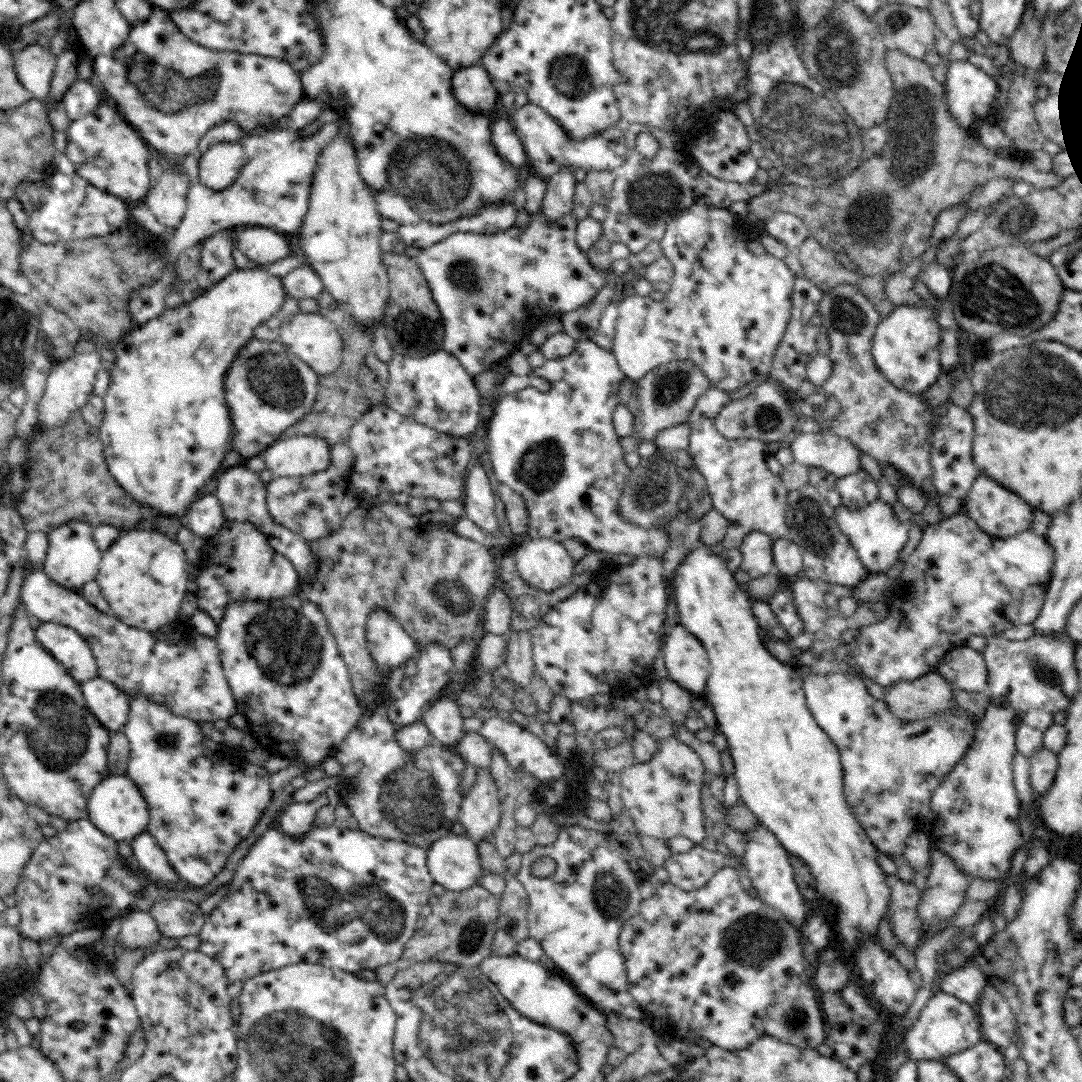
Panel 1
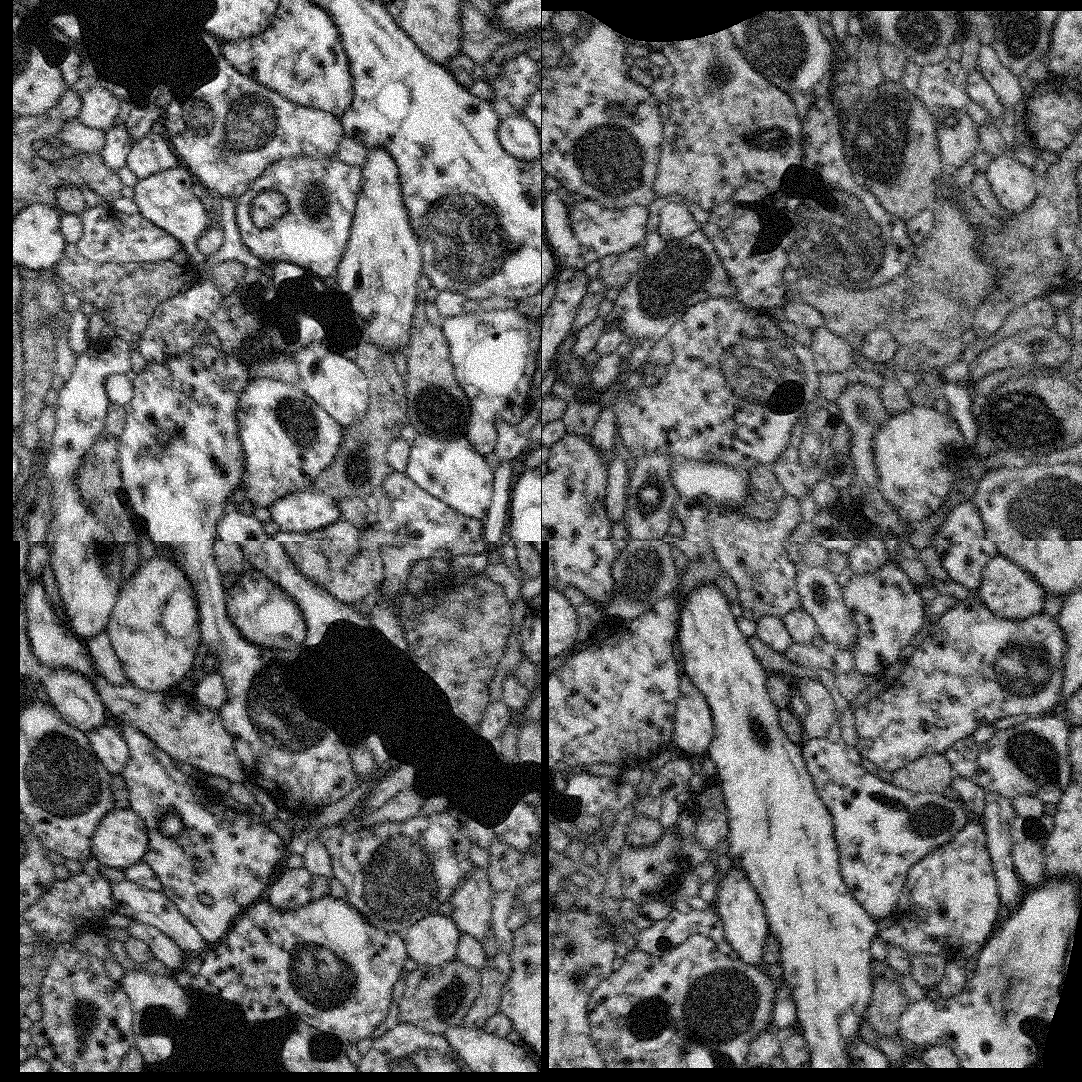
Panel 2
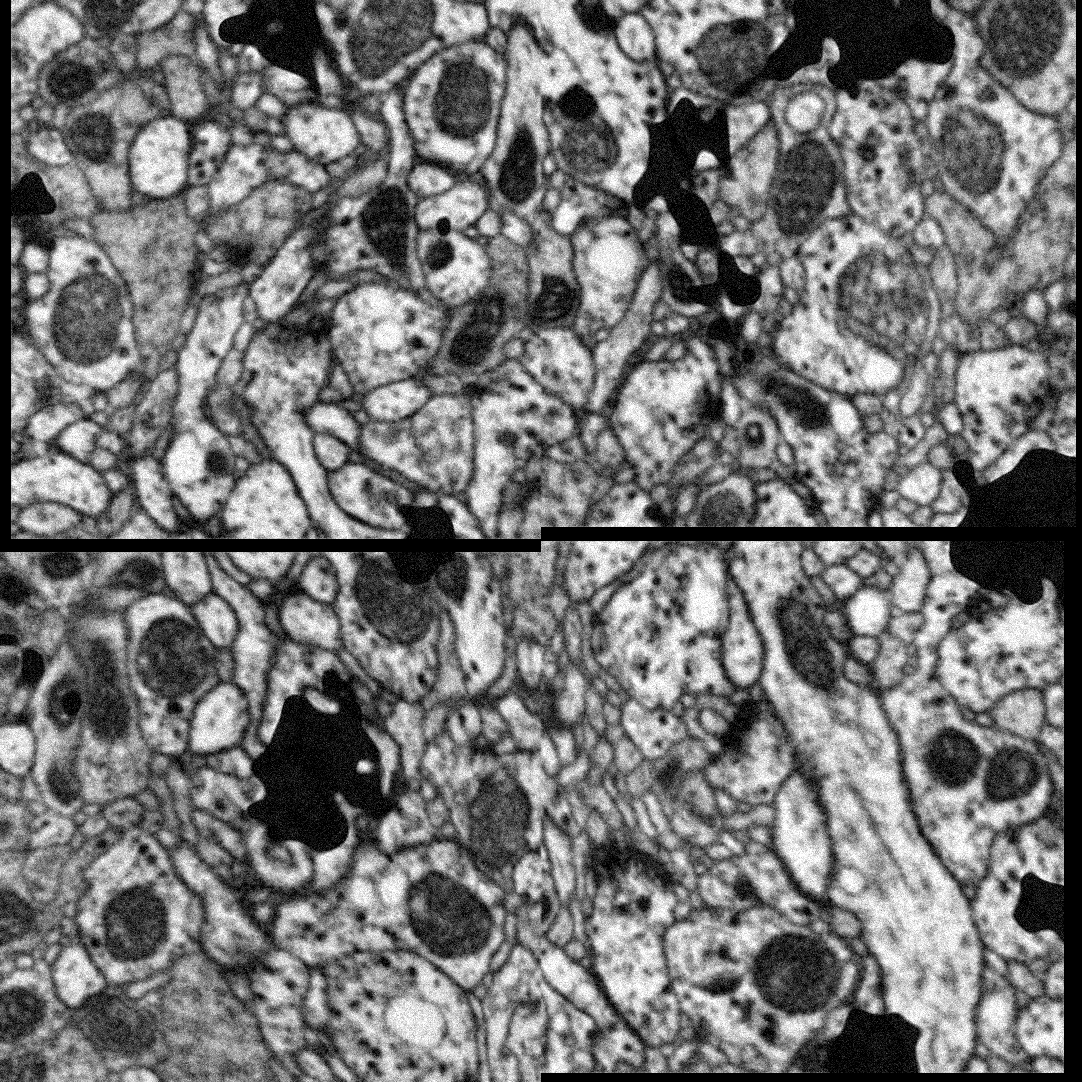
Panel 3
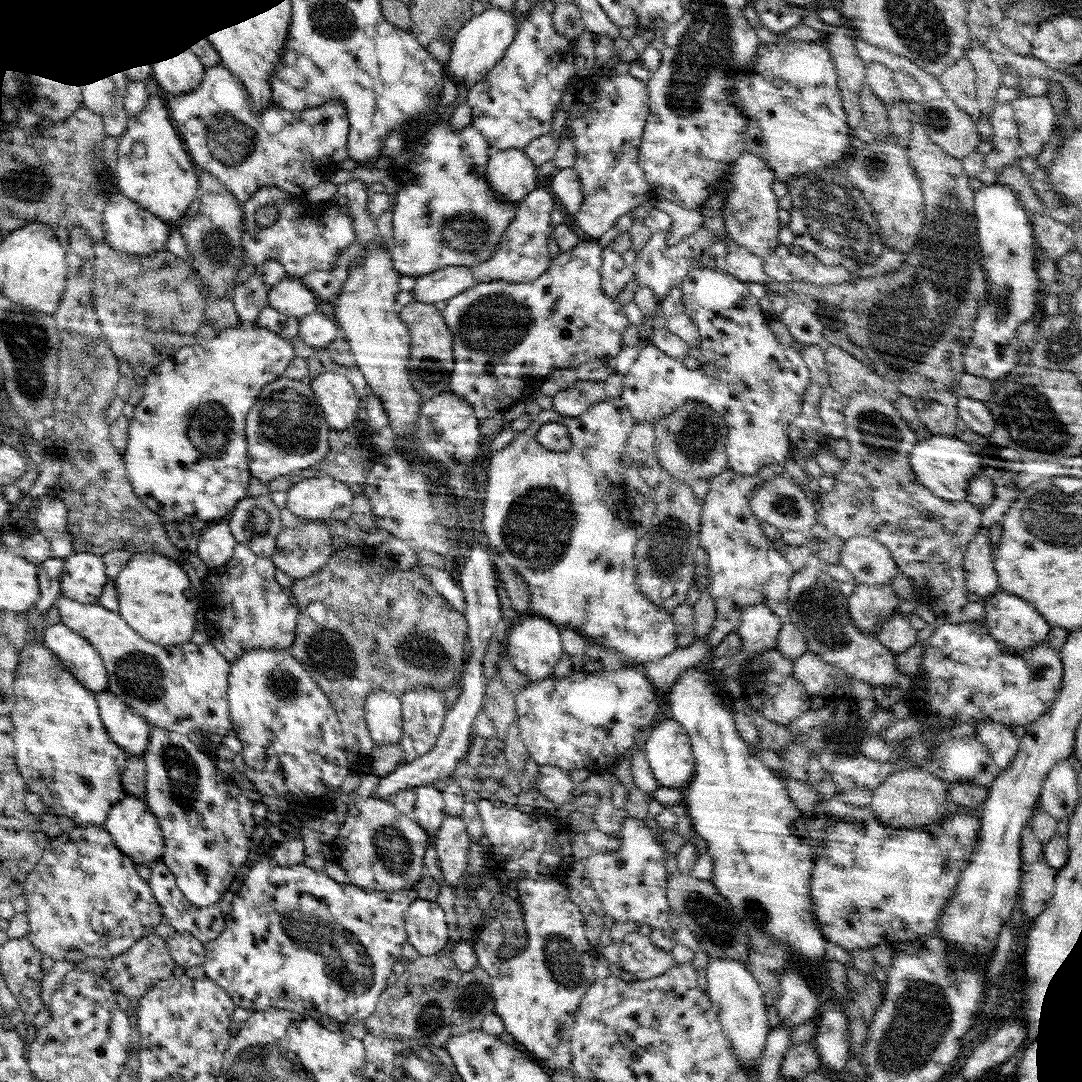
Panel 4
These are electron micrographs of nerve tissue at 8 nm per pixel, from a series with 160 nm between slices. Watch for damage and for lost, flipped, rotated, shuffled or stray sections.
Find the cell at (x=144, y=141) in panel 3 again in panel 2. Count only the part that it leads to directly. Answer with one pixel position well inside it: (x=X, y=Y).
(x=32, y=238)

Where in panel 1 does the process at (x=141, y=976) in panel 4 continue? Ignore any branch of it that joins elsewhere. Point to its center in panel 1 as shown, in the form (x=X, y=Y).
(x=140, y=931)

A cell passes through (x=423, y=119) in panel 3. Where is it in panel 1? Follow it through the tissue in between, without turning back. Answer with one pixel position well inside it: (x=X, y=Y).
(x=274, y=190)

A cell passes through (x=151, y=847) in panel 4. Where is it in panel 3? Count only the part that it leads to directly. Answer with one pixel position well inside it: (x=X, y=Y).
(x=220, y=721)

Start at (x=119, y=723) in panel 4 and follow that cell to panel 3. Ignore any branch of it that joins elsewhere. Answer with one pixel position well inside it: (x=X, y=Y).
(x=215, y=617)

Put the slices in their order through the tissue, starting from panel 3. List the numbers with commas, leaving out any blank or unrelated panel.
3, 2, 1, 4

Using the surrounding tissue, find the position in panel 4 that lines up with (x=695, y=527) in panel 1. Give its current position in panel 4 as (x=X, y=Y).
(x=694, y=612)

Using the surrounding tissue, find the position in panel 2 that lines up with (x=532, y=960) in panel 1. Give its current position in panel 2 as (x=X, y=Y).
(x=503, y=1038)

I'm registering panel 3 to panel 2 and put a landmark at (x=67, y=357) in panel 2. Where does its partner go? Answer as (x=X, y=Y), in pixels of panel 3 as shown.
(x=187, y=315)

